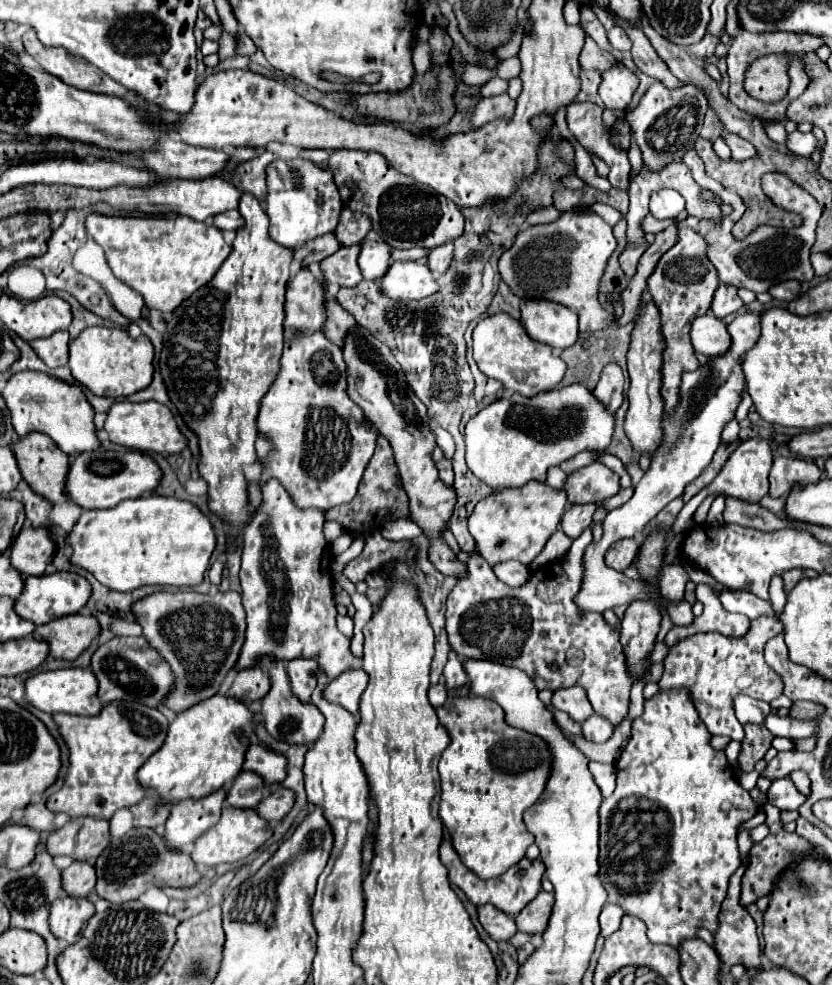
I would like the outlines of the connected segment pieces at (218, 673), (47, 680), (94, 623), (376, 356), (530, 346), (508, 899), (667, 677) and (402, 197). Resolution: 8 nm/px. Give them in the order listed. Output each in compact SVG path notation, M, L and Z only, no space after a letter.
M156 592L134 602L130 612L142 626L142 636L152 648L160 650L160 656L170 664L172 674L176 674L176 690L164 698L168 710L182 712L196 702L218 694L228 672L236 668L244 644L246 614L238 592Z
M64 668L64 670L52 670L52 672L40 672L36 676L30 676L26 680L26 700L36 706L42 712L66 712L66 714L80 714L80 716L92 716L98 714L102 708L102 702L96 694L98 682L90 670L82 668Z
M70 614L52 620L44 626L36 626L34 638L44 640L50 646L50 656L58 660L74 660L84 652L90 642L98 636L100 624L94 616Z
M354 326L348 330L344 338L344 362L346 362L346 394L354 404L358 404L364 412L364 416L374 424L374 430L388 438L394 460L402 478L402 486L410 500L410 520L420 526L420 530L428 536L430 548L428 558L446 576L462 578L466 574L466 566L456 558L456 554L450 550L450 546L442 540L442 532L446 530L446 524L452 516L456 494L452 486L444 486L438 478L436 464L432 460L432 452L438 446L436 436L432 432L430 416L426 406L416 398L414 390L406 382L406 374L396 362L394 354L370 334L370 330L364 330L364 326Z
M498 312L482 318L474 328L474 360L478 368L494 380L500 380L504 388L522 396L536 396L538 392L552 390L560 384L566 372L566 364L558 358L548 344L540 344L528 338L520 320L514 320L506 312Z
M442 838L442 842L440 842L440 860L442 860L442 864L448 868L448 872L450 872L450 882L452 884L456 884L466 896L468 896L468 900L474 904L474 906L482 906L482 904L494 904L498 910L502 910L502 912L506 912L506 914L518 914L528 902L532 902L534 898L536 898L536 894L542 890L542 886L540 886L540 880L542 880L542 874L544 874L544 864L542 864L542 860L538 858L538 860L528 860L528 858L524 858L524 860L520 860L516 866L512 866L510 870L508 870L508 874L502 874L502 876L498 876L498 878L492 878L492 880L482 880L482 878L478 878L472 870L468 870L464 864L462 864L462 860L458 858L458 854L456 854L456 850L452 848L452 844L450 844L450 840L448 838Z
M760 618L752 622L744 638L728 638L718 632L688 636L680 640L664 658L664 674L658 686L660 690L686 688L708 732L714 736L728 736L740 742L744 738L744 730L734 716L732 700L738 694L746 694L756 700L772 702L782 694L782 678L764 660L764 644L782 630L782 622L772 618Z
M332 150L328 158L330 172L340 190L342 204L372 220L372 230L392 248L422 246L432 250L444 242L456 240L464 228L460 208L442 194L422 188L414 178L396 172L382 154L362 150Z

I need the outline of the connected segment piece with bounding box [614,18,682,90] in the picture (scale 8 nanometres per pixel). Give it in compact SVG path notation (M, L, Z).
M614 18L614 20L616 20L616 24L620 24L628 32L628 36L632 40L632 60L644 74L656 78L658 82L662 82L670 90L682 86L682 82L676 76L672 76L668 66L664 66L664 62L660 60L660 56L656 54L650 40L644 36L644 32L640 28L632 28L626 20L620 20L620 18Z

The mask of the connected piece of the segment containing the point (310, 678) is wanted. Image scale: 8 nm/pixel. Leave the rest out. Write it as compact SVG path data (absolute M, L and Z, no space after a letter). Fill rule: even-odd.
M296 658L288 662L288 676L292 684L292 692L308 702L316 688L316 662L312 658Z

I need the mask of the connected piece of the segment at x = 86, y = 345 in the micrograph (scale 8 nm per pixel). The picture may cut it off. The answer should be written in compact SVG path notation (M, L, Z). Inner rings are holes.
M92 326L84 328L74 340L70 340L68 368L76 382L92 390L96 396L126 398L140 392L152 382L154 374L154 346L146 336L130 338L124 328Z

